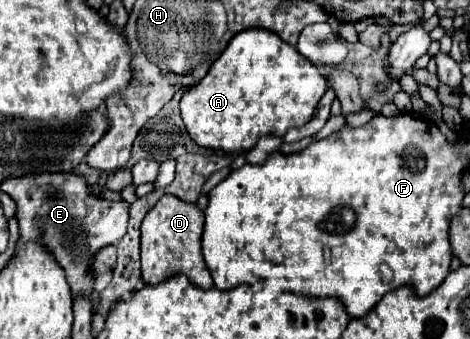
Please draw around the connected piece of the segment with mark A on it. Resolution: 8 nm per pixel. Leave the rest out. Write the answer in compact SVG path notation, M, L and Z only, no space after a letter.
M242 31L206 77L180 99L180 115L190 139L206 149L242 153L253 148L263 135L282 137L290 127L310 121L318 99L326 91L320 69L270 31Z

